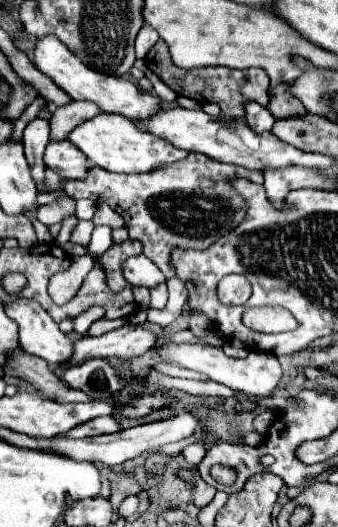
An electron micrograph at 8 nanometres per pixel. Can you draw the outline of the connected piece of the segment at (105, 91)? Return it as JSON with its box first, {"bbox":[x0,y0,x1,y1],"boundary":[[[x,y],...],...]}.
{"bbox":[34,35,160,121],"boundary":[[[46,35],[46,37],[40,37],[36,41],[34,65],[44,75],[48,75],[62,91],[66,91],[72,99],[96,101],[102,105],[102,111],[106,111],[106,113],[118,113],[118,115],[124,115],[124,117],[136,121],[136,119],[146,119],[146,117],[160,111],[160,99],[158,97],[144,93],[142,89],[138,89],[128,79],[104,75],[104,73],[98,73],[98,71],[86,67],[56,35]]]}

